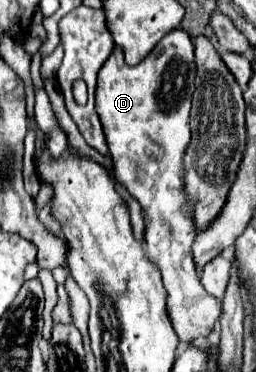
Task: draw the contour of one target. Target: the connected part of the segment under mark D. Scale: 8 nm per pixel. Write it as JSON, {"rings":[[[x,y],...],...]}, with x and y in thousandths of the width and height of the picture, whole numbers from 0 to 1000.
{"rings":[[[680,78],[531,180],[500,180],[477,137],[445,126],[438,148],[383,191],[371,245],[371,293],[430,395],[445,470],[563,567],[570,688],[625,723],[633,761],[656,788],[656,852],[695,906],[734,922],[766,906],[813,906],[836,884],[844,858],[859,852],[859,815],[836,798],[875,798],[898,745],[898,702],[875,691],[836,691],[789,723],[789,745],[773,745],[750,702],[766,599],[758,589],[734,589],[734,567],[758,556],[719,513],[711,422],[742,384],[734,325],[758,212],[766,169],[750,105],[727,83]]]}

